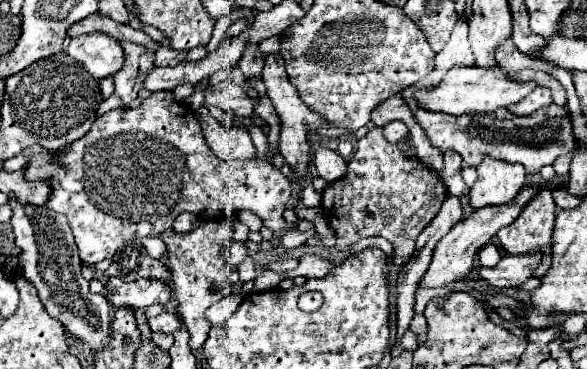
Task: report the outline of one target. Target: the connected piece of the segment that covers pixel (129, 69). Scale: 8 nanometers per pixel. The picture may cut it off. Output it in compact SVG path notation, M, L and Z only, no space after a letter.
M124 42L124 52L126 52L126 66L114 74L114 84L116 84L116 94L122 98L124 108L138 96L138 90L142 90L142 80L146 78L146 72L154 68L154 52L148 48L142 48L142 44L130 44Z

